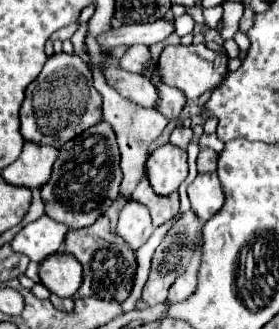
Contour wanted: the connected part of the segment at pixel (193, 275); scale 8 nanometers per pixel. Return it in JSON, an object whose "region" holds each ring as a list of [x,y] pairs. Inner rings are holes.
{"region":[[[201,233],[201,241],[197,249],[195,249],[195,255],[191,258],[191,261],[183,275],[178,277],[175,283],[169,289],[167,300],[170,305],[174,305],[181,302],[187,297],[191,296],[197,286],[197,273],[201,261],[201,249],[203,245],[203,234]]]}

